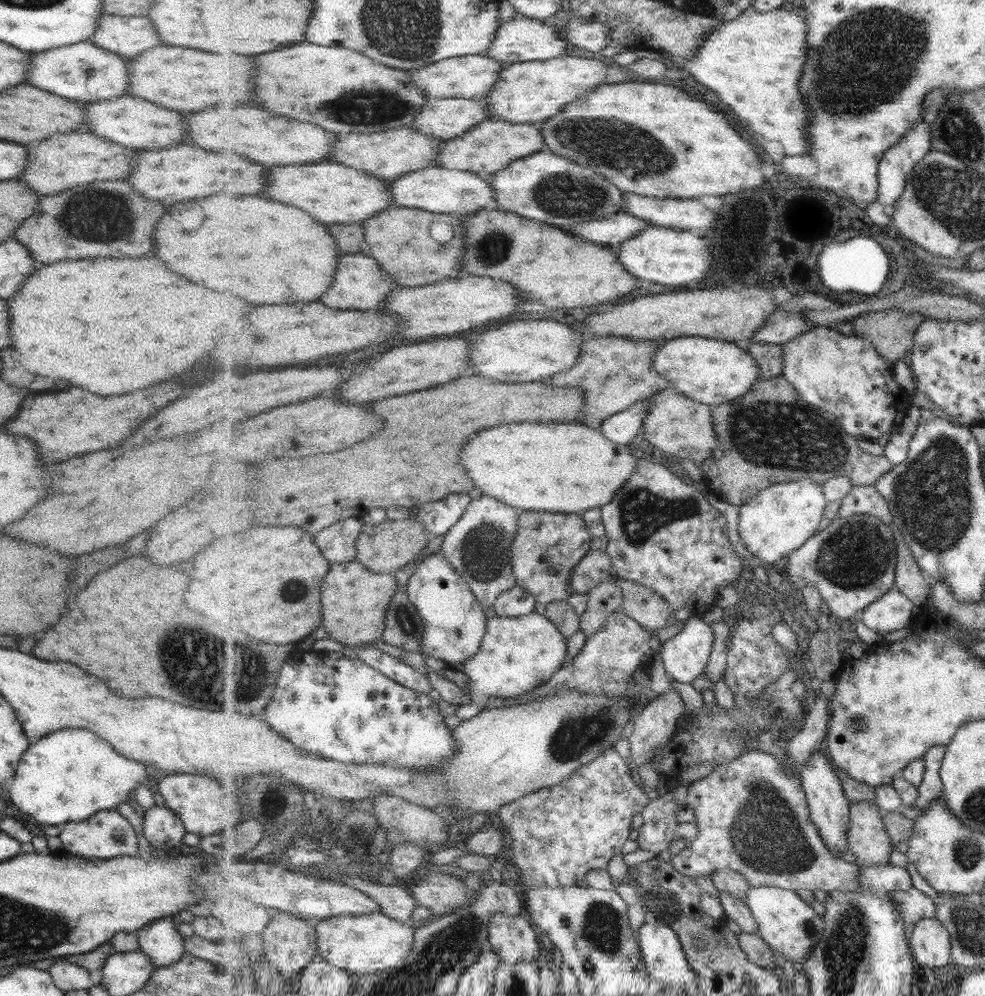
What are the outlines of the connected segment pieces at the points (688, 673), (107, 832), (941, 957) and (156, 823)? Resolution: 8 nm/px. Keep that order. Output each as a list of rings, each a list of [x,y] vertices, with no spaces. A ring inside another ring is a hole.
[[[690,616],[682,630],[662,645],[666,671],[675,681],[691,685],[706,672],[714,644],[712,625]]]
[[[116,810],[97,811],[85,820],[66,822],[57,838],[61,841],[63,850],[82,857],[107,860],[118,856],[138,856],[135,850],[135,831]]]
[[[937,916],[915,923],[910,946],[919,965],[943,968],[952,962],[951,934]]]
[[[152,805],[144,814],[141,822],[142,835],[151,844],[152,848],[169,849],[181,844],[181,836],[185,834],[183,825],[177,815],[172,813],[165,805]]]

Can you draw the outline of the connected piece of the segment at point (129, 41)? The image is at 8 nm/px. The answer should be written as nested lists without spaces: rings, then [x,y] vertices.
[[[103,14],[89,42],[131,59],[159,44],[159,36],[147,18]]]

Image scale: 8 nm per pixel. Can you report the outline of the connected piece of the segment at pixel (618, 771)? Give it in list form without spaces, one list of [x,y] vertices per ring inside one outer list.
[[[609,748],[599,758],[576,770],[563,783],[541,788],[502,806],[496,814],[497,821],[510,833],[512,843],[508,855],[518,868],[521,889],[587,887],[586,876],[589,872],[607,868],[611,858],[621,854],[623,844],[631,838],[633,816],[642,814],[653,797],[654,794],[644,785],[635,784],[631,768],[623,756],[619,756],[614,748]]]

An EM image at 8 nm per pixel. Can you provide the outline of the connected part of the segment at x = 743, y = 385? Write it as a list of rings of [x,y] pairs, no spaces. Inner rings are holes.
[[[677,337],[661,342],[654,356],[654,367],[685,396],[710,407],[745,396],[760,380],[760,368],[746,345],[711,337]]]

